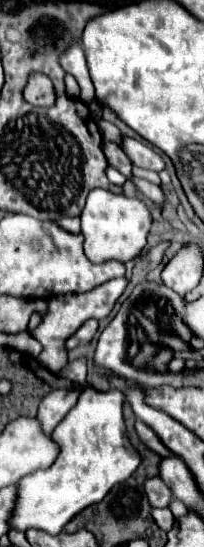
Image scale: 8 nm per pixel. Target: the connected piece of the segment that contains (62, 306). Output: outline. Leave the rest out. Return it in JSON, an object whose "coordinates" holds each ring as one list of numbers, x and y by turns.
{"coordinates":[[115,278,111,282,105,282,103,286,97,286,95,290,83,292,83,294,63,294,63,296,49,298,47,314,43,316,43,320,39,322,39,326,35,330,29,330,29,334,43,345,43,351,38,356,38,362,47,370,51,370,53,374,59,374,59,370,67,364,67,354,63,352,63,342,69,336,73,336,87,318,101,320,101,318,109,316,113,304,123,294,125,286,127,286,125,278]]}

